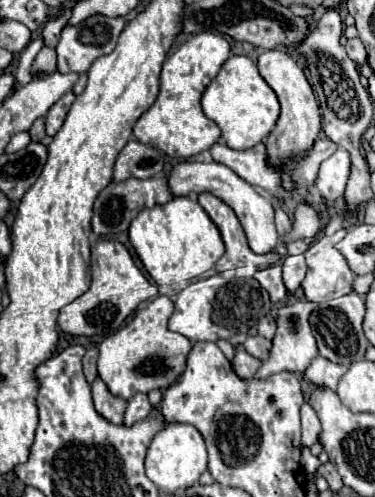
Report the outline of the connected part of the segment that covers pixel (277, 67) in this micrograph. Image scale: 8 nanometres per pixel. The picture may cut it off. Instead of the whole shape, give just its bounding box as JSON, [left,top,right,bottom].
[258,48,320,164]

